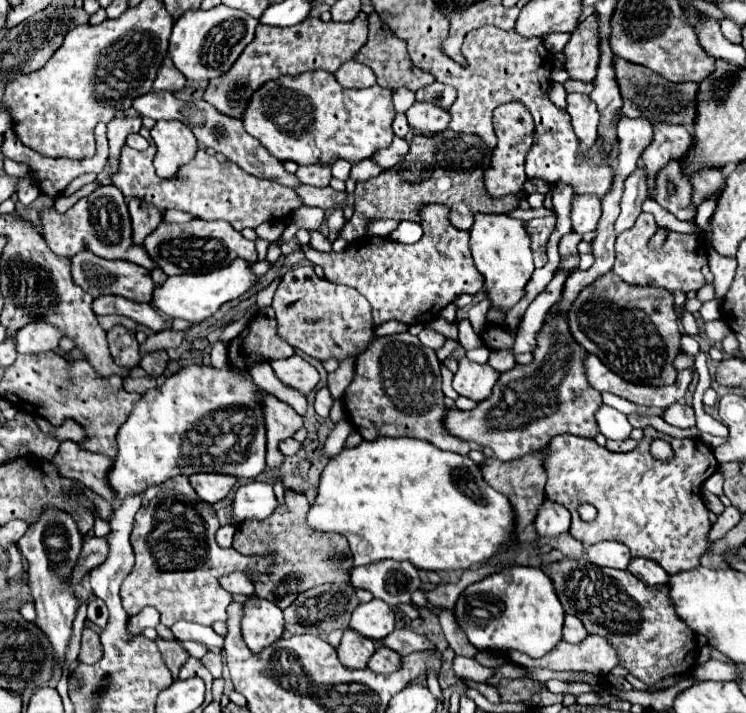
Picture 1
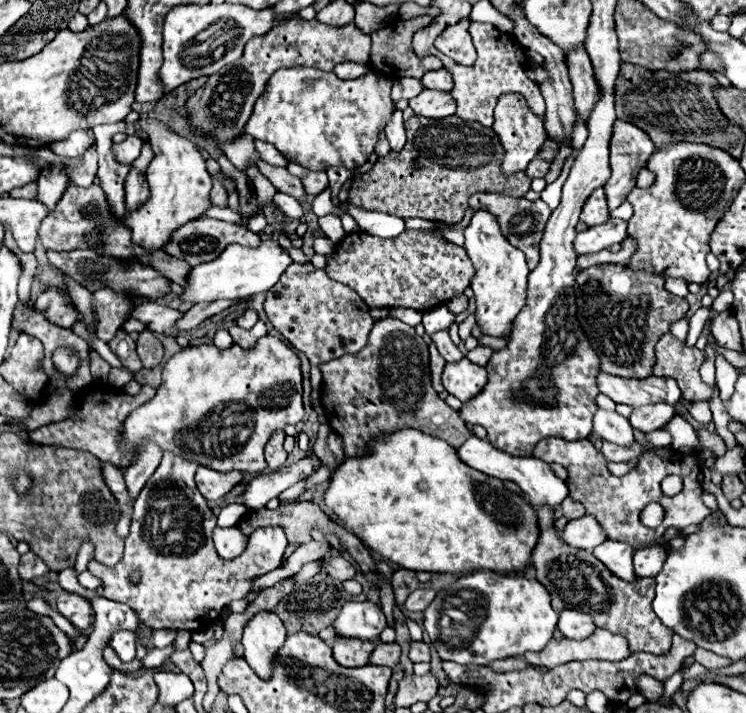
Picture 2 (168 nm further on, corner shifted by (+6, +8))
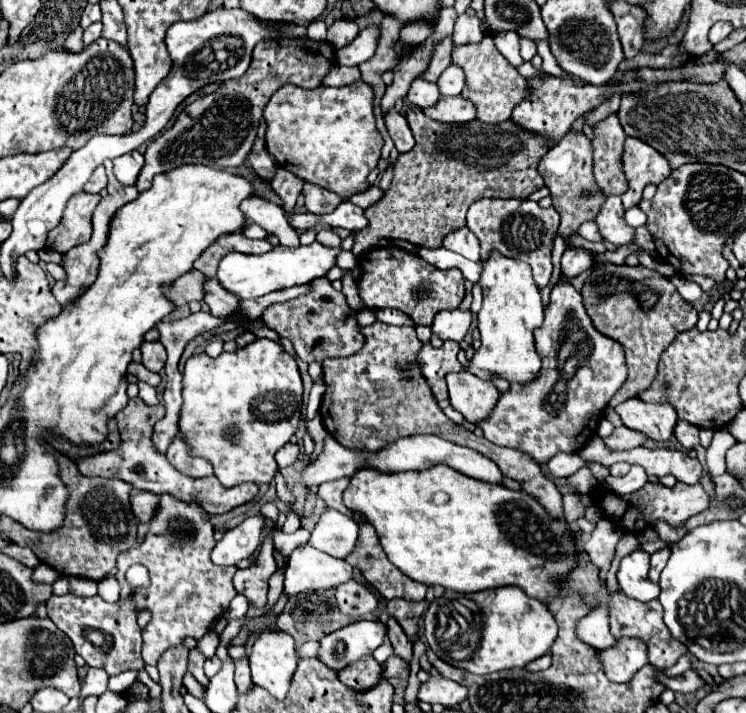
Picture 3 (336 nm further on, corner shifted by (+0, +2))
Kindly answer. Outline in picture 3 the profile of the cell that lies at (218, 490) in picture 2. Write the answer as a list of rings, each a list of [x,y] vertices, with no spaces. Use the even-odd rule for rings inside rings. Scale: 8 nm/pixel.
[[[138,397],[130,399],[128,407],[124,407],[124,413],[116,415],[120,437],[122,437],[118,449],[100,453],[98,457],[78,461],[80,473],[86,475],[86,477],[122,479],[122,481],[130,483],[134,487],[134,491],[148,491],[148,493],[154,493],[154,495],[172,495],[172,497],[176,497],[184,503],[198,503],[208,515],[228,513],[234,507],[244,505],[244,503],[252,501],[258,495],[258,487],[254,483],[242,483],[238,487],[226,489],[226,487],[220,485],[220,481],[214,475],[212,477],[202,477],[202,479],[192,479],[192,477],[180,473],[176,467],[172,467],[172,463],[166,459],[166,455],[160,453],[152,443],[154,425],[164,415],[166,415],[164,405],[148,407],[148,405],[142,405],[142,401]]]

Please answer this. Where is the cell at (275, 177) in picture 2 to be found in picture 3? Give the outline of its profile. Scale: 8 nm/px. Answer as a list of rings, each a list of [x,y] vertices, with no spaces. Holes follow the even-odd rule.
[[[266,151],[250,153],[248,159],[246,159],[246,163],[248,163],[262,179],[266,179],[266,181],[272,179],[272,175],[274,175],[274,171],[276,171],[276,167],[278,167],[276,161],[274,161],[274,157],[270,157],[270,153],[266,153]]]

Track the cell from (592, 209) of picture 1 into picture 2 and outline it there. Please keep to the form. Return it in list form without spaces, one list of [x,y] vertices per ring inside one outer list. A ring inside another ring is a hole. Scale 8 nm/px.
[[[600,187],[600,189],[594,189],[592,195],[586,199],[582,213],[580,213],[580,221],[584,221],[588,227],[594,227],[594,225],[604,223],[606,219],[610,219],[610,215],[608,215],[604,189]]]

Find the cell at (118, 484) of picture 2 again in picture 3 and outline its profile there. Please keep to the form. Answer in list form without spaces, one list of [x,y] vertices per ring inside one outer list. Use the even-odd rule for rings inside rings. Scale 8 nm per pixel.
[[[136,493],[132,495],[132,509],[134,515],[142,521],[142,523],[150,523],[158,511],[158,497],[154,497],[154,493]]]

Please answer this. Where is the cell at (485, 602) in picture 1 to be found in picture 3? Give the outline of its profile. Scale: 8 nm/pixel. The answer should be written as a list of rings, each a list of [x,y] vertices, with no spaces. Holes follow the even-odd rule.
[[[498,587],[498,589],[490,589],[490,591],[478,591],[478,593],[468,593],[468,595],[462,595],[462,593],[454,593],[454,591],[446,591],[444,599],[434,599],[434,601],[432,601],[430,605],[428,605],[426,613],[424,613],[424,635],[426,635],[426,641],[428,641],[428,647],[430,647],[430,649],[432,649],[434,653],[436,653],[436,657],[438,657],[438,659],[442,659],[442,661],[446,661],[446,663],[450,663],[450,665],[454,665],[454,667],[458,667],[458,669],[466,669],[466,671],[470,671],[470,673],[474,673],[474,675],[486,675],[486,673],[494,673],[494,671],[502,671],[502,669],[514,669],[514,667],[526,667],[526,665],[528,665],[530,661],[534,661],[534,659],[538,659],[538,657],[542,657],[542,655],[546,655],[546,653],[550,651],[550,645],[554,643],[554,639],[556,639],[556,633],[558,633],[558,627],[556,627],[556,621],[554,621],[554,615],[552,615],[552,613],[548,611],[548,607],[546,607],[546,605],[542,605],[540,601],[534,601],[534,599],[526,597],[526,593],[522,593],[522,589],[518,589],[518,587]],[[440,601],[446,601],[446,603],[448,603],[448,609],[446,609],[446,607],[442,607],[442,605],[440,605]],[[468,601],[472,601],[474,605],[472,605],[472,603],[468,603]],[[454,613],[458,615],[458,619],[456,619],[456,621],[454,621]],[[446,615],[448,615],[448,617],[452,617],[452,621],[454,621],[454,623],[452,623],[450,619],[446,619]],[[450,623],[452,623],[452,625],[458,625],[458,627],[454,627],[454,629],[452,629],[452,627],[448,627]]]

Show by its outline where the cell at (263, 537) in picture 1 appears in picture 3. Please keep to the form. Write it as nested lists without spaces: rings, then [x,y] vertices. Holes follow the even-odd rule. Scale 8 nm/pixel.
[[[394,619],[388,621],[388,639],[394,647],[394,653],[410,663],[412,661],[412,641],[404,635],[404,631],[400,629],[400,625]]]

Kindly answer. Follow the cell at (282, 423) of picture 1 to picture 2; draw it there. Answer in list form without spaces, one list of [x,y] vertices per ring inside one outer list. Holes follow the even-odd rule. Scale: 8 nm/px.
[[[276,431],[276,433],[270,437],[270,441],[266,443],[264,455],[266,455],[268,471],[278,471],[278,469],[284,465],[286,457],[288,457],[288,453],[282,449],[282,441],[284,441],[284,437],[286,437],[284,431]]]

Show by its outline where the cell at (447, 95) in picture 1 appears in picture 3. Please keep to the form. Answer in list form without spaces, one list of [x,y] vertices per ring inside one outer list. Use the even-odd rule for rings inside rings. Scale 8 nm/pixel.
[[[452,63],[448,69],[444,69],[444,73],[438,79],[438,87],[442,95],[460,95],[466,83],[466,75],[464,69],[456,63]]]

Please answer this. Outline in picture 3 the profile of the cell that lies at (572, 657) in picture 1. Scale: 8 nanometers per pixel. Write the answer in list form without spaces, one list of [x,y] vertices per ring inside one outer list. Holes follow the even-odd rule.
[[[626,637],[620,639],[614,649],[600,651],[600,661],[604,663],[606,675],[610,675],[610,681],[626,683],[638,669],[648,665],[648,647],[642,639]]]

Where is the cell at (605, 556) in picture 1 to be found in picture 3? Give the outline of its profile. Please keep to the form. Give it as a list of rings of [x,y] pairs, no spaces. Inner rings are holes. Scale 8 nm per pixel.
[[[638,549],[620,561],[616,573],[620,589],[628,597],[642,603],[648,603],[660,595],[660,585],[648,581],[648,569],[650,569],[650,555]]]

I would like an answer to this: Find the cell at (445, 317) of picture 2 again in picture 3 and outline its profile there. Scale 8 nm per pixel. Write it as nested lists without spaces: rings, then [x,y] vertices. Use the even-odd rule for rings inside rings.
[[[462,309],[442,311],[434,317],[432,333],[444,341],[462,341],[464,335],[468,333],[470,321],[472,321],[470,311],[462,311]]]

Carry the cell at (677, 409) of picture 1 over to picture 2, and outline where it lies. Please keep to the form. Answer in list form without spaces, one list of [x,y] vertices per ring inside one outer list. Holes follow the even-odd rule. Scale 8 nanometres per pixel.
[[[654,403],[654,405],[644,405],[632,411],[630,423],[634,429],[646,433],[660,429],[674,417],[674,407],[670,403]]]

